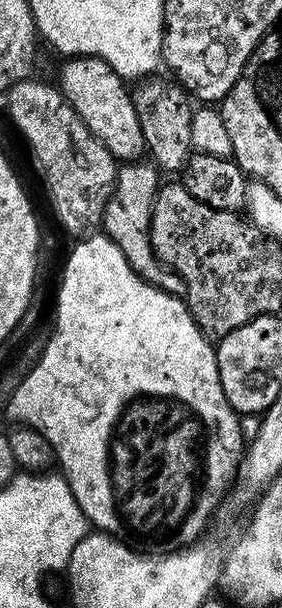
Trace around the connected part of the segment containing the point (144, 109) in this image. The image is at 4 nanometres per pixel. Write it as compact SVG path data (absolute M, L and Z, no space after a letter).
M145 78L140 82L134 83L131 88L133 97L133 105L139 114L139 126L143 126L143 138L145 139L145 147L148 155L151 157L152 163L156 165L162 173L177 172L180 173L184 169L185 164L194 151L191 142L191 118L195 111L194 105L191 103L191 97L180 84L169 80L153 80L157 78Z

